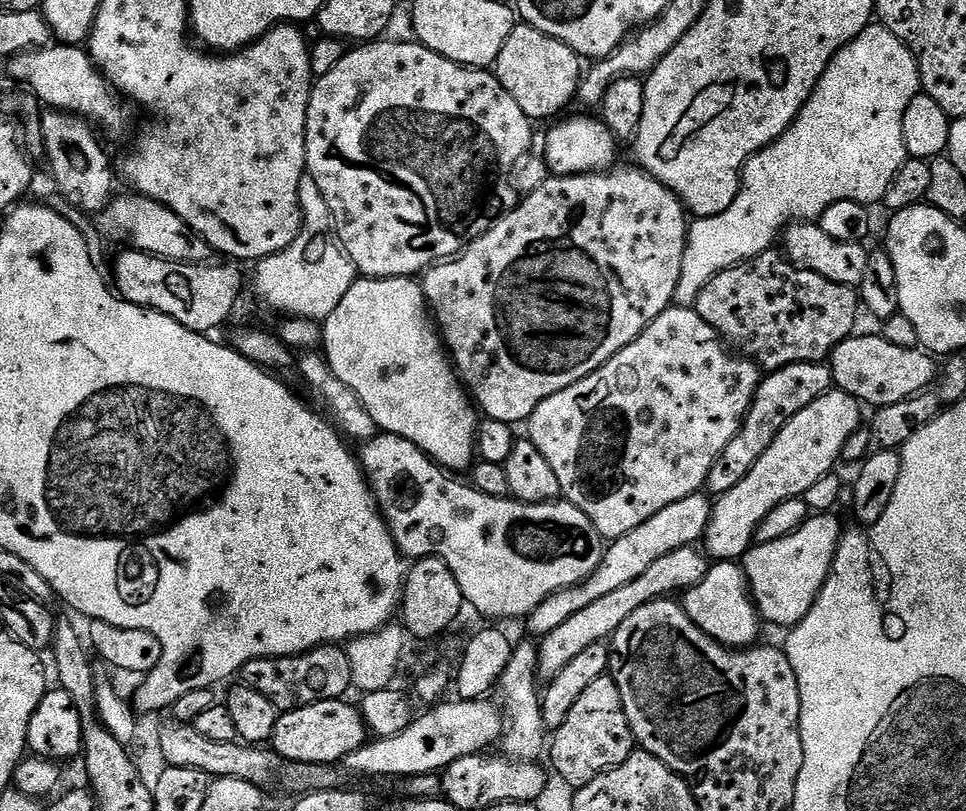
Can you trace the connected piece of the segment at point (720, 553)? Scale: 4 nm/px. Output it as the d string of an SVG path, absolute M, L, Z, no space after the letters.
M830 390L810 402L806 410L798 410L798 414L782 426L778 438L770 442L770 450L754 462L754 470L750 470L734 490L715 497L708 528L704 531L703 551L716 562L739 561L753 547L762 518L766 518L774 506L803 498L818 478L829 475L835 469L832 467L841 463L846 440L862 428L860 411L860 401L839 390Z

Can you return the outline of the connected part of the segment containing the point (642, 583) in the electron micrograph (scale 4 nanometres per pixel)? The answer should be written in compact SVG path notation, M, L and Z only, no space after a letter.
M696 546L662 554L658 562L652 563L646 569L646 574L642 574L642 578L634 578L634 582L621 586L619 590L613 590L611 594L606 594L606 598L598 598L598 602L590 602L590 606L578 610L578 614L566 618L566 622L562 622L558 630L550 630L550 634L542 637L538 644L539 675L545 681L553 680L558 670L563 670L575 655L582 654L582 650L586 650L587 647L612 637L618 630L618 626L622 626L622 622L626 622L626 618L634 614L634 610L646 606L651 600L663 600L676 594L672 592L677 594L688 592L694 586L698 586L702 578L706 578L709 567L709 557Z

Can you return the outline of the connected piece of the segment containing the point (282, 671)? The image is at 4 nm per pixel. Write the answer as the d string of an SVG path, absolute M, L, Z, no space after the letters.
M319 644L293 656L271 656L246 662L238 673L239 679L250 690L266 694L280 712L298 710L314 702L339 700L347 697L352 688L352 671L347 651L340 644Z

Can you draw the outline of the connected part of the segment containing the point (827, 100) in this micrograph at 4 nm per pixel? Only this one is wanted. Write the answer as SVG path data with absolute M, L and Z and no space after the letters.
M879 22L869 24L862 30L862 34L858 34L858 38L854 38L845 48L838 50L838 54L834 54L830 66L826 66L818 86L814 86L810 98L804 103L800 113L797 114L796 121L781 136L777 136L774 143L763 148L761 152L755 152L744 163L744 170L740 178L740 192L734 198L734 202L730 202L730 206L726 210L722 210L722 214L701 216L689 223L686 254L682 254L682 274L678 274L678 290L674 290L675 307L693 307L698 294L702 294L702 290L706 286L706 282L710 282L710 278L714 278L722 270L734 267L735 264L745 264L746 261L769 251L775 245L772 243L775 240L777 243L781 239L784 229L789 224L819 221L821 214L826 211L827 207L834 206L834 202L858 202L869 206L879 205L886 194L887 186L894 180L894 176L898 174L898 170L902 168L905 160L909 158L902 138L902 118L906 114L906 106L910 106L912 99L921 95L921 92L920 71L916 65L914 54L901 40L894 38L894 34L890 34L890 30L886 30L883 24Z

